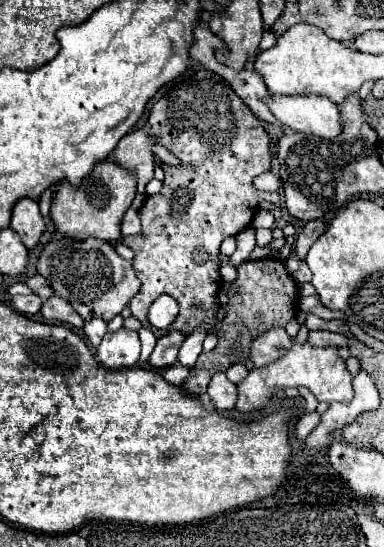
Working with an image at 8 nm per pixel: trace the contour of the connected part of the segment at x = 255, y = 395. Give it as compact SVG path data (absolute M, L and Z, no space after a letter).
M292 340L292 350L288 350L288 354L280 356L276 362L270 362L268 366L252 368L248 372L248 376L242 382L238 382L236 408L240 412L264 408L268 404L268 400L272 398L272 392L276 388L288 388L288 386L306 386L318 398L318 402L328 402L328 404L348 402L354 396L352 374L348 372L338 350L340 348L336 348L336 346L318 348L318 346L312 346L308 342L300 344L300 342Z

